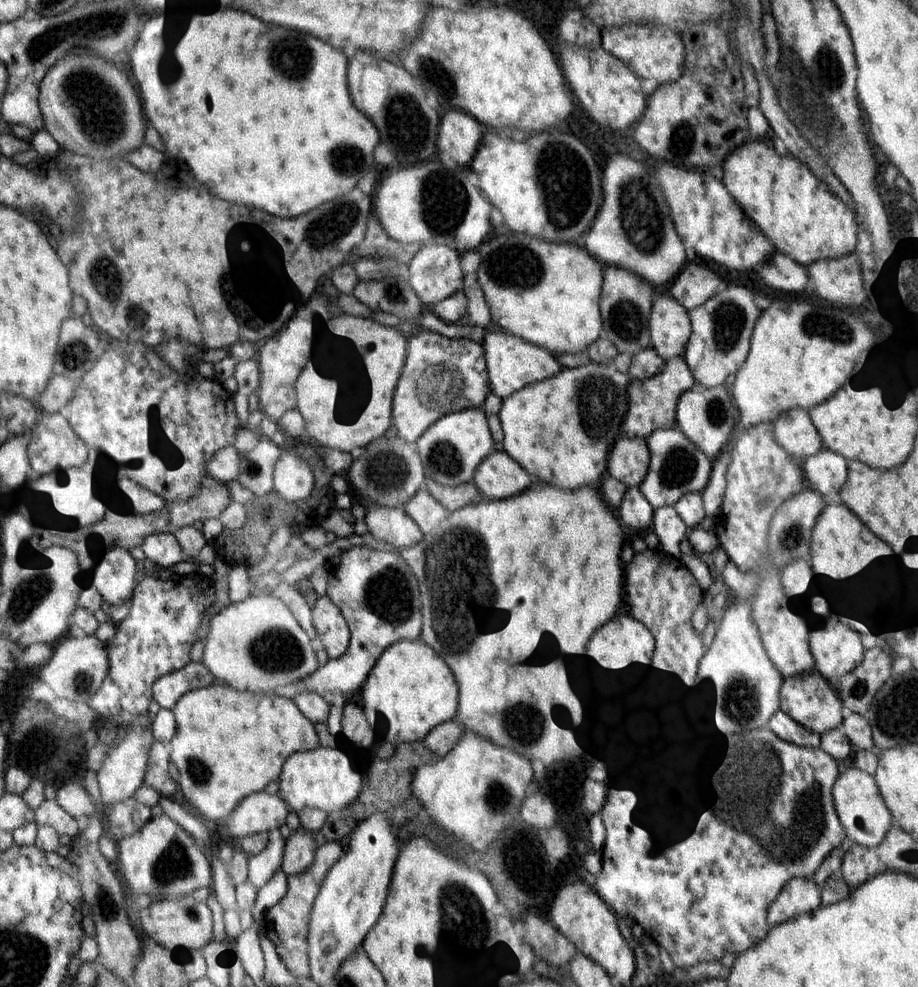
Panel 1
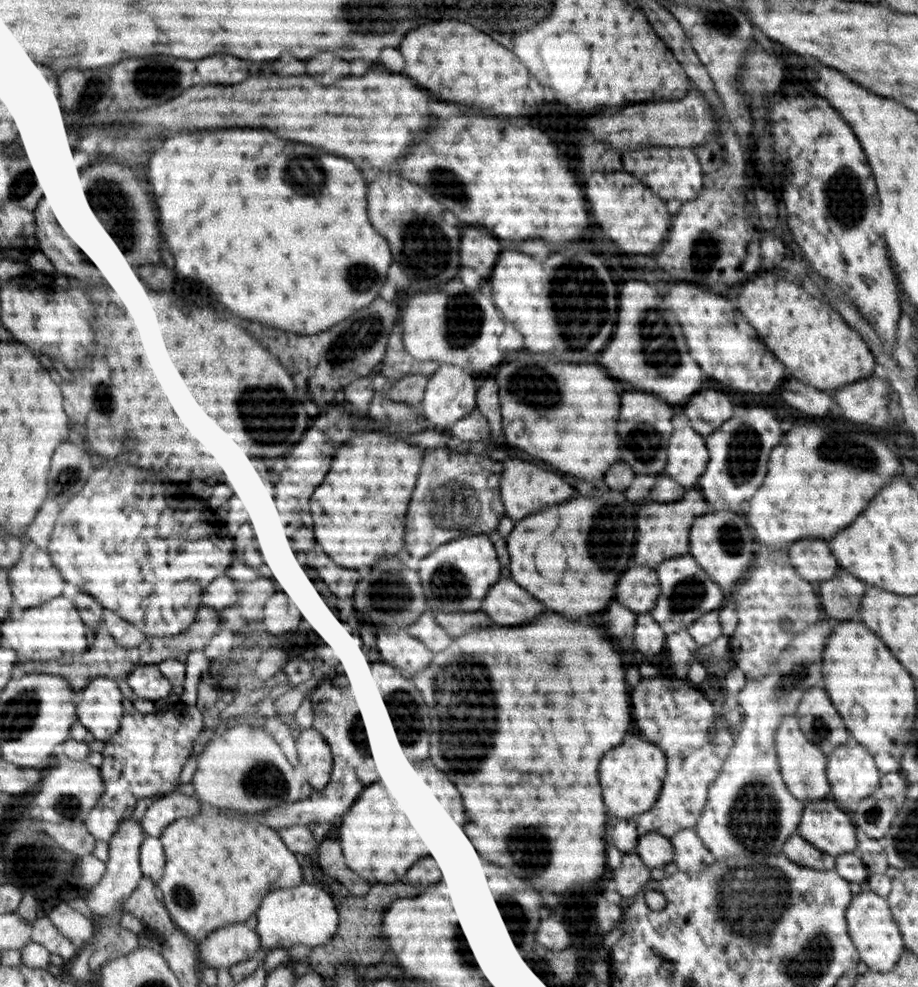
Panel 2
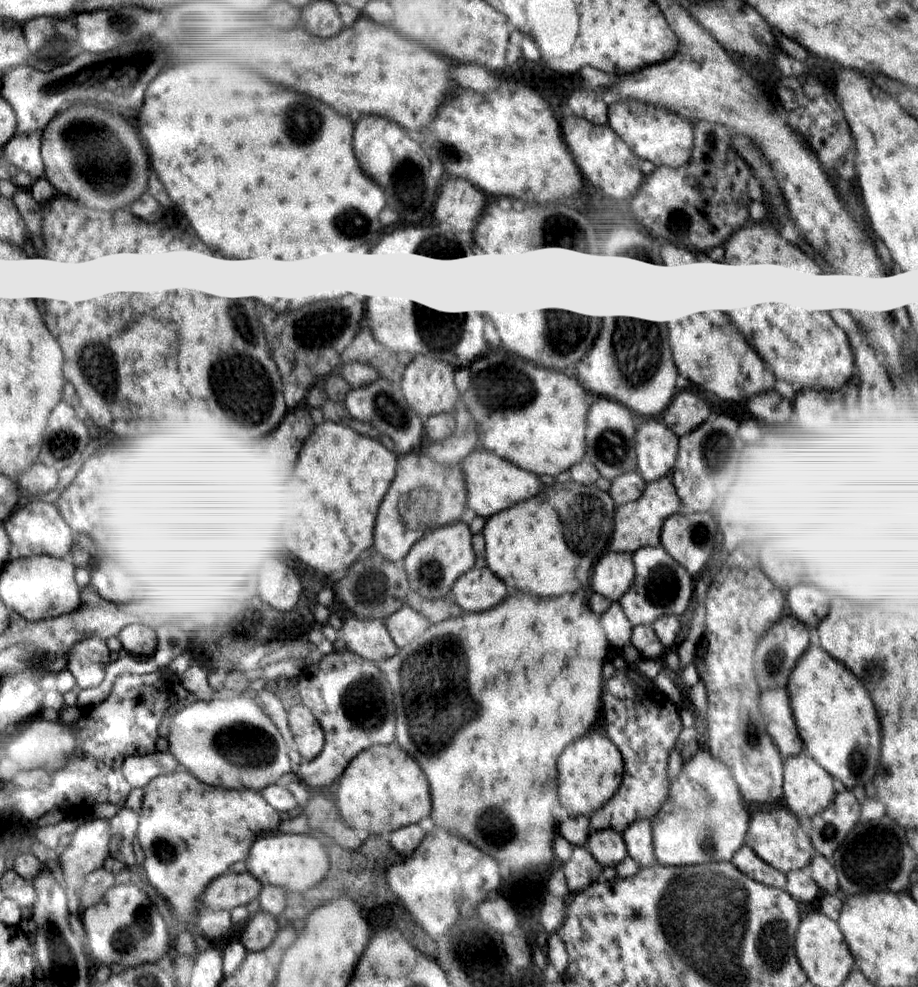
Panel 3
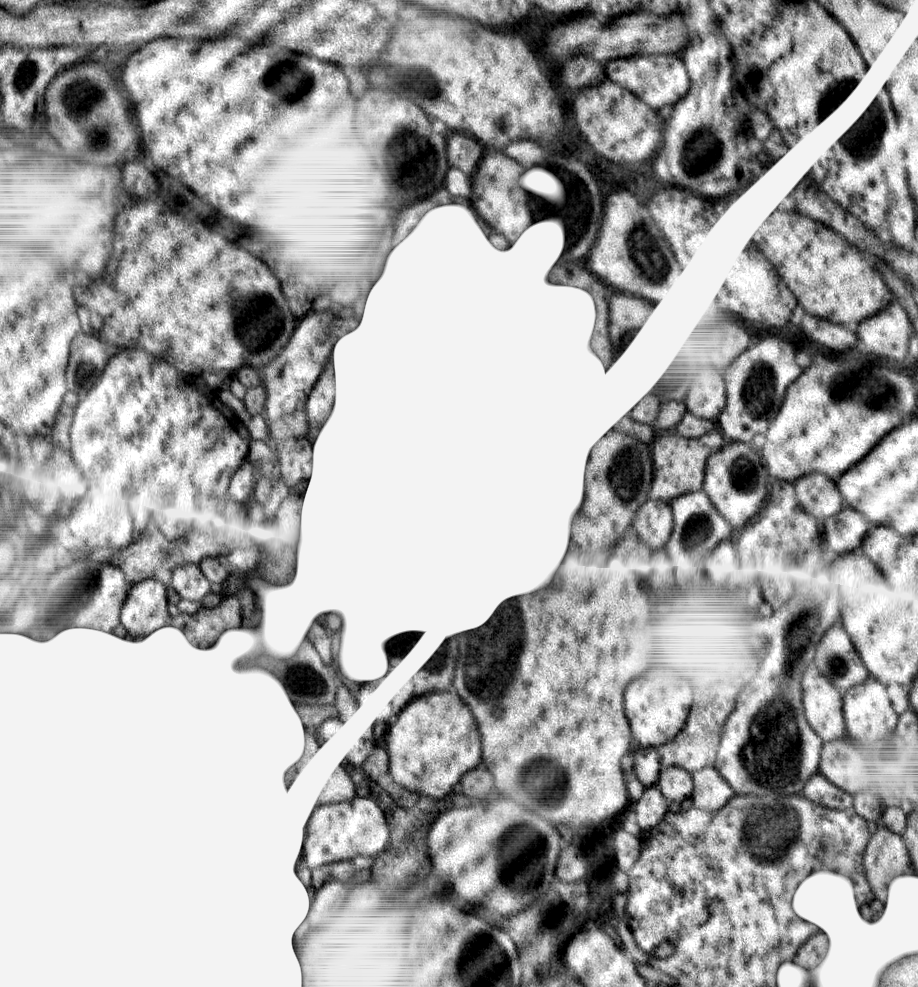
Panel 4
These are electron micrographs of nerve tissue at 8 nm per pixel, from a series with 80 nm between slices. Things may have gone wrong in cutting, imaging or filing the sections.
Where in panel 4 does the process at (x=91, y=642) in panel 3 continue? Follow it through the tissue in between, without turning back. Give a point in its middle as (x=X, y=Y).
(x=146, y=612)

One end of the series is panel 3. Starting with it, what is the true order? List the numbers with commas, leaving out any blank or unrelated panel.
3, 1, 2, 4

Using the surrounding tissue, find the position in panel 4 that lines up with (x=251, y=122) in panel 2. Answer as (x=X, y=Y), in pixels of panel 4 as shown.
(x=238, y=26)

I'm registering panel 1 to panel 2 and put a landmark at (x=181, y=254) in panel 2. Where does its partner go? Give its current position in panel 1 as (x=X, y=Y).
(x=161, y=141)

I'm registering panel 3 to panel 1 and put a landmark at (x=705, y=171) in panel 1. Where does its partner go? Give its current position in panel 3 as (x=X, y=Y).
(x=701, y=251)

